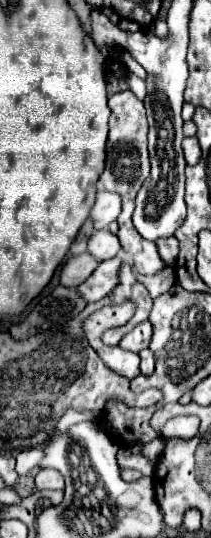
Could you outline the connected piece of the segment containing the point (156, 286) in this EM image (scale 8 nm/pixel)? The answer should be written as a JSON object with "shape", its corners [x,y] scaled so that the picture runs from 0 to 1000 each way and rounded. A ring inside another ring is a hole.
{"shape":[[[810,496],[782,500],[782,511],[706,511],[706,515],[678,515],[678,511],[659,511],[640,500],[630,500],[630,507],[640,507],[640,515],[697,533],[716,556],[773,548],[773,545],[820,530],[810,522],[829,522],[829,507],[820,507]]]}

